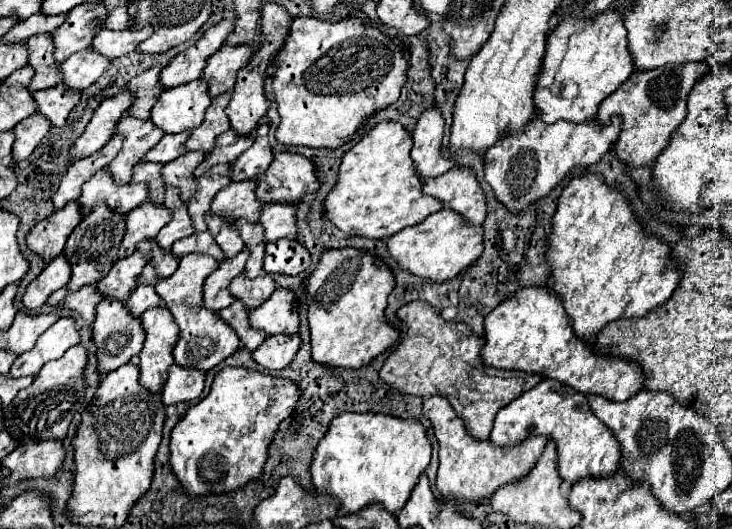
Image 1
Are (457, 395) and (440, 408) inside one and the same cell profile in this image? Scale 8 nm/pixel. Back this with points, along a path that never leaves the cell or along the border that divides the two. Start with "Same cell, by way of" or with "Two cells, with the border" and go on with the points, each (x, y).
Two cells, with the border (423, 400), (434, 395), (444, 395), (444, 397), (448, 398), (454, 411), (465, 421), (466, 429), (472, 434), (472, 437), (481, 440), (490, 438)

